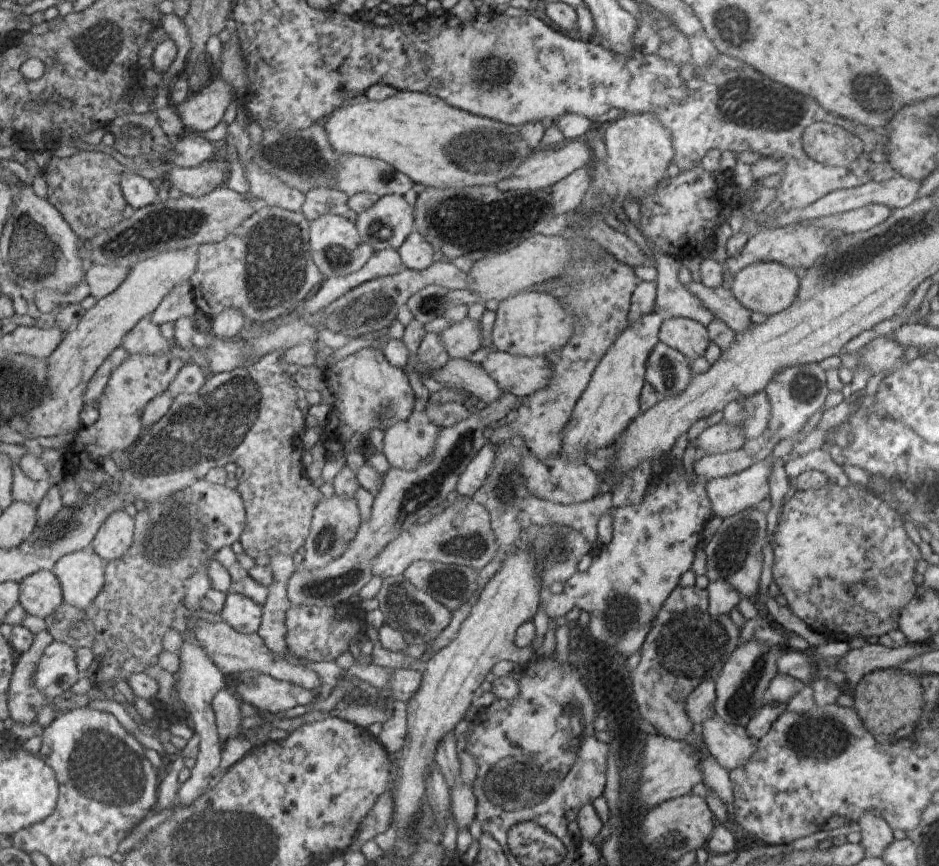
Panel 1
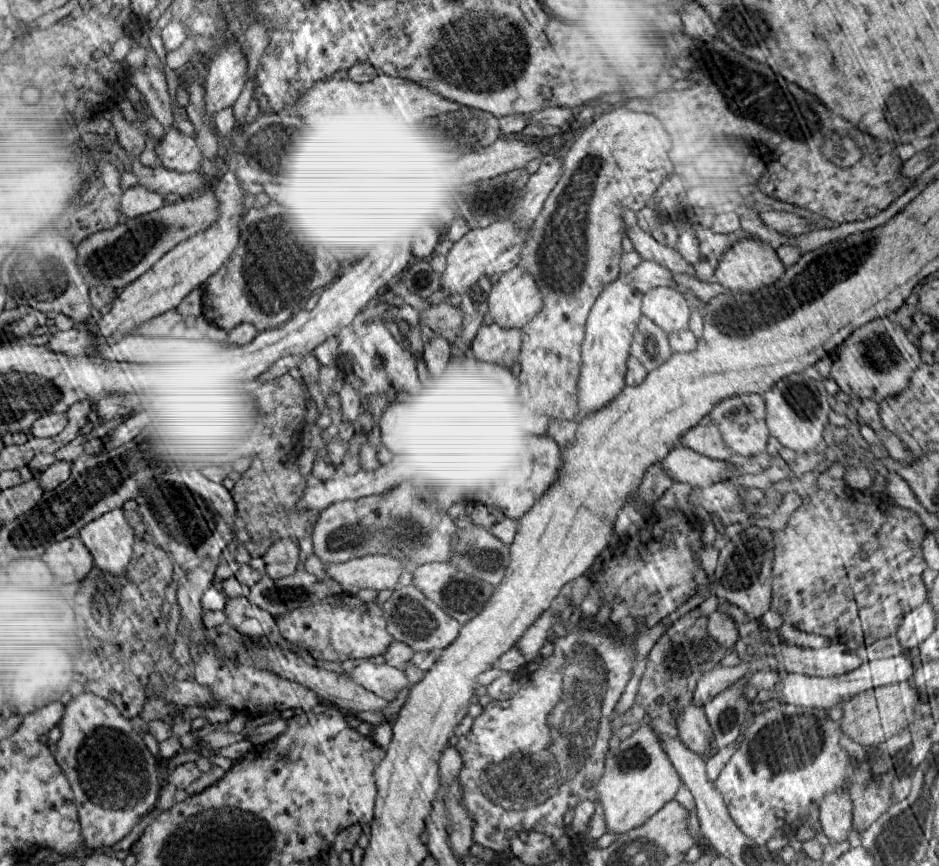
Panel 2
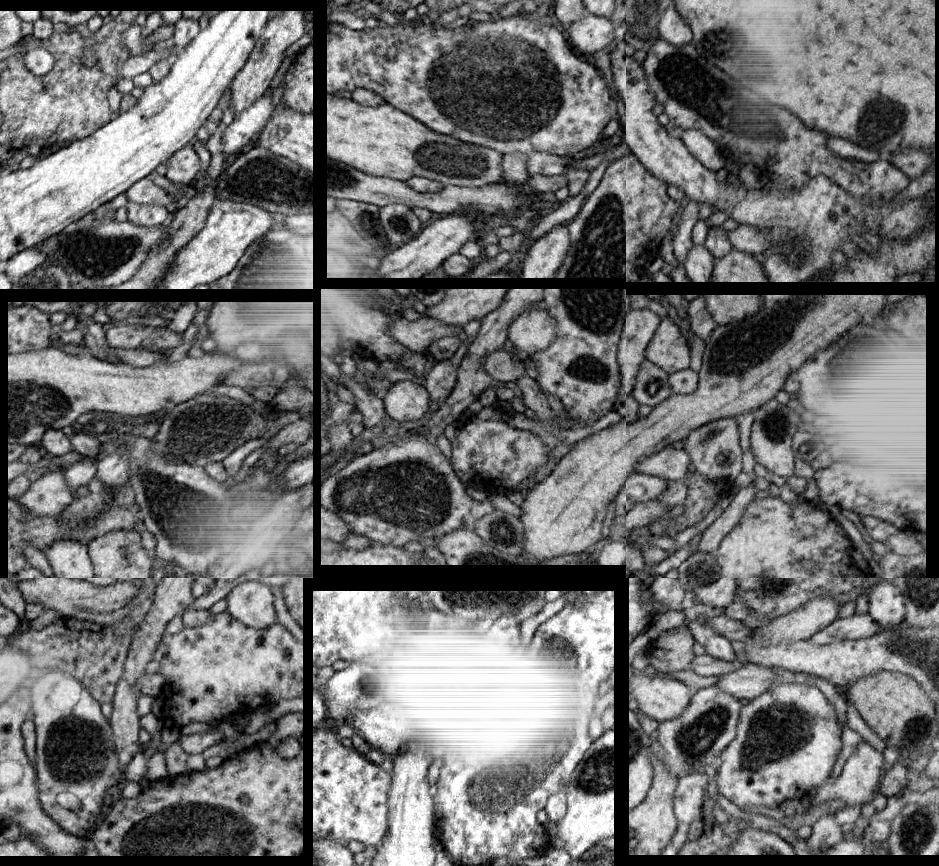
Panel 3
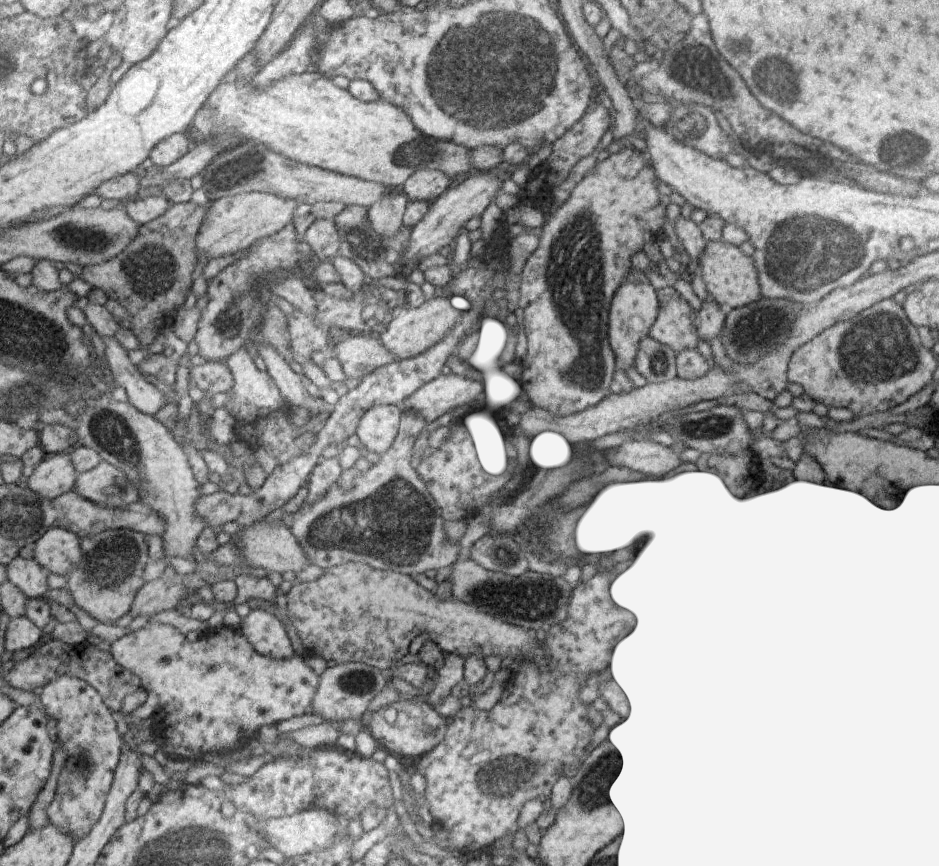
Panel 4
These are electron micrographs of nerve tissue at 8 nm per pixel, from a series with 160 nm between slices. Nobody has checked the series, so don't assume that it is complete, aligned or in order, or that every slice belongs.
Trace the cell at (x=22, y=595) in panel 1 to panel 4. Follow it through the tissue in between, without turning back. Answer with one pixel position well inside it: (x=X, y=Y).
(x=26, y=573)

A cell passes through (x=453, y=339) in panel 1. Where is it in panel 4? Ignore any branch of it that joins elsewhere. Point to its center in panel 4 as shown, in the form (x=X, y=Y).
(x=360, y=355)

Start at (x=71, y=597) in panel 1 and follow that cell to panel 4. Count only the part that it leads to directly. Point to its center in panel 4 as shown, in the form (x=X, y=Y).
(x=59, y=551)

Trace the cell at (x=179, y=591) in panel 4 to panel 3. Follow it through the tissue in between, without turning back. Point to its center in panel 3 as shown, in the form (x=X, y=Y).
(x=67, y=596)

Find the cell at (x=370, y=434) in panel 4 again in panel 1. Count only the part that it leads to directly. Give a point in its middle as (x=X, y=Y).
(x=407, y=445)

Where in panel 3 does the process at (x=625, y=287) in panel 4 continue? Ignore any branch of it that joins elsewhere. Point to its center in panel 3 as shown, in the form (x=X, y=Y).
(x=626, y=347)

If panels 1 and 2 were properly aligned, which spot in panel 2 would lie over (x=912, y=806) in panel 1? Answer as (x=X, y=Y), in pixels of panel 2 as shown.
(x=878, y=810)

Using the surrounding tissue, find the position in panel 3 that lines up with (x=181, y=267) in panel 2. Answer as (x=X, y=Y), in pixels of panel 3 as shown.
(x=176, y=273)

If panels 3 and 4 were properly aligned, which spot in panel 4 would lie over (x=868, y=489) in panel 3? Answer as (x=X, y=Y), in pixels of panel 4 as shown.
(x=888, y=482)

